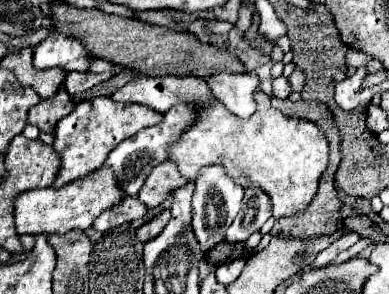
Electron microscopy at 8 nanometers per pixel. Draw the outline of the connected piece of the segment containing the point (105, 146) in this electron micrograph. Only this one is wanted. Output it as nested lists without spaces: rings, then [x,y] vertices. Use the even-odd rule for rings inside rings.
[[[104,96],[78,102],[74,110],[56,124],[54,130],[52,148],[60,156],[60,168],[52,186],[60,188],[72,180],[84,178],[90,172],[98,170],[104,164],[106,154],[112,150],[112,146],[116,146],[124,138],[130,138],[132,134],[136,134],[146,126],[158,124],[160,120],[162,120],[160,112],[142,104],[122,104]]]

